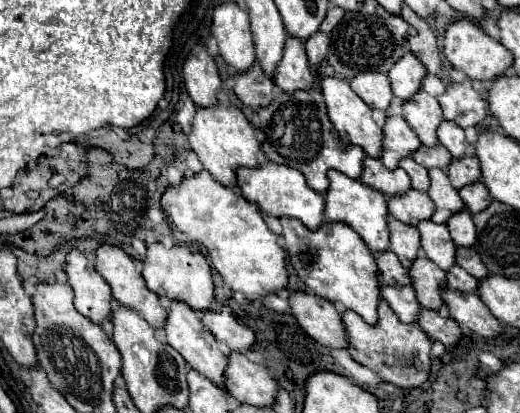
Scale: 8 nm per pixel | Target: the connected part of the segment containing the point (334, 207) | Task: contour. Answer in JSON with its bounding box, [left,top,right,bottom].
[324,171,390,255]

